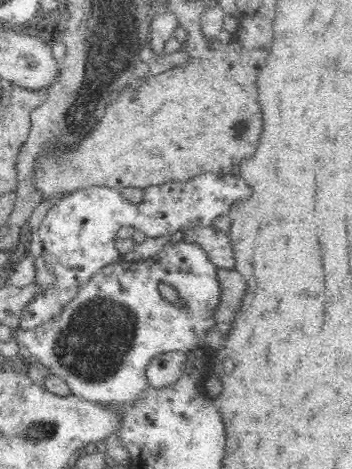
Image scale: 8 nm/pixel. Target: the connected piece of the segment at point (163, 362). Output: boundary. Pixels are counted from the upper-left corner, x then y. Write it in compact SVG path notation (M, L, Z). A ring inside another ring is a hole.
M179 351L154 356L147 368L149 385L161 388L175 384L185 372L187 357Z

